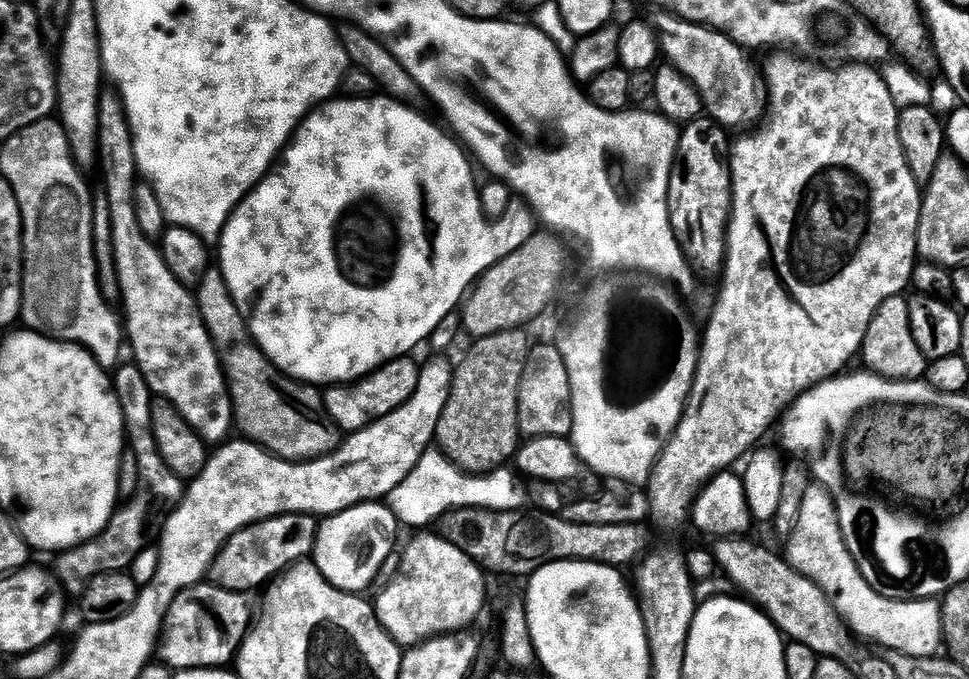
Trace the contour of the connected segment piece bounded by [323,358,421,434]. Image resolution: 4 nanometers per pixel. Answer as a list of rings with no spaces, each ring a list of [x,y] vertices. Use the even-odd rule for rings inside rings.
[[[412,358],[390,360],[362,380],[329,387],[323,393],[328,417],[341,433],[360,432],[375,420],[381,420],[386,414],[398,410],[398,406],[402,406],[412,397],[420,381],[420,370],[421,365],[415,364]]]

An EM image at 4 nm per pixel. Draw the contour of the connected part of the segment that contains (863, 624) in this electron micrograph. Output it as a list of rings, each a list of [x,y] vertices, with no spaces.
[[[812,484],[807,488],[799,510],[799,523],[794,528],[793,534],[786,540],[785,546],[787,548],[784,550],[784,557],[788,564],[796,572],[814,581],[823,590],[832,607],[857,637],[864,636],[882,645],[883,649],[898,651],[915,660],[935,657],[941,651],[939,650],[942,648],[943,637],[943,607],[941,603],[934,598],[930,600],[896,600],[878,594],[867,582],[856,559],[850,554],[849,548],[845,544],[844,535],[837,522],[835,504],[827,489]]]

